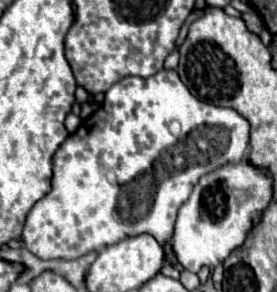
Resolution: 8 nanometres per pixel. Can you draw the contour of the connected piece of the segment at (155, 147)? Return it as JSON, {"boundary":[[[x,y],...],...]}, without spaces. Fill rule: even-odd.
{"boundary":[[[163,69],[147,79],[125,77],[105,93],[103,105],[55,153],[51,193],[29,211],[21,241],[39,259],[77,259],[89,251],[141,233],[153,235],[163,245],[171,241],[177,209],[187,201],[199,177],[223,163],[245,159],[247,147],[247,119],[231,107],[197,99],[183,85],[175,69]]]}

